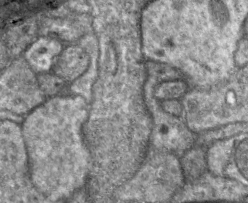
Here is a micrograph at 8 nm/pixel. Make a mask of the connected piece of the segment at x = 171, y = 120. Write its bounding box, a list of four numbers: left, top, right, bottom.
[143,77,196,158]

